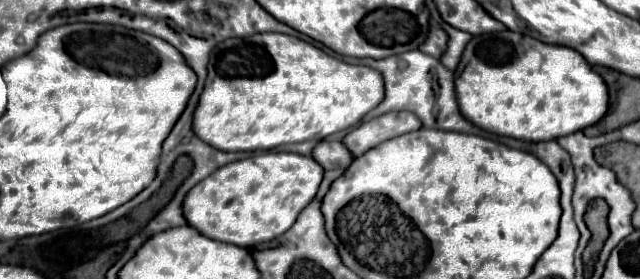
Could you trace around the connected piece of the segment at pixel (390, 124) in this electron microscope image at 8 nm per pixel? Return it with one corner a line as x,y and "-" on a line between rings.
407,111
387,113
387,115
379,115
371,121
361,123
353,131
349,131
341,139
341,143
351,151
351,155
359,157
387,139
393,139
397,135
417,131
417,129
421,129
421,123
413,113
407,113

